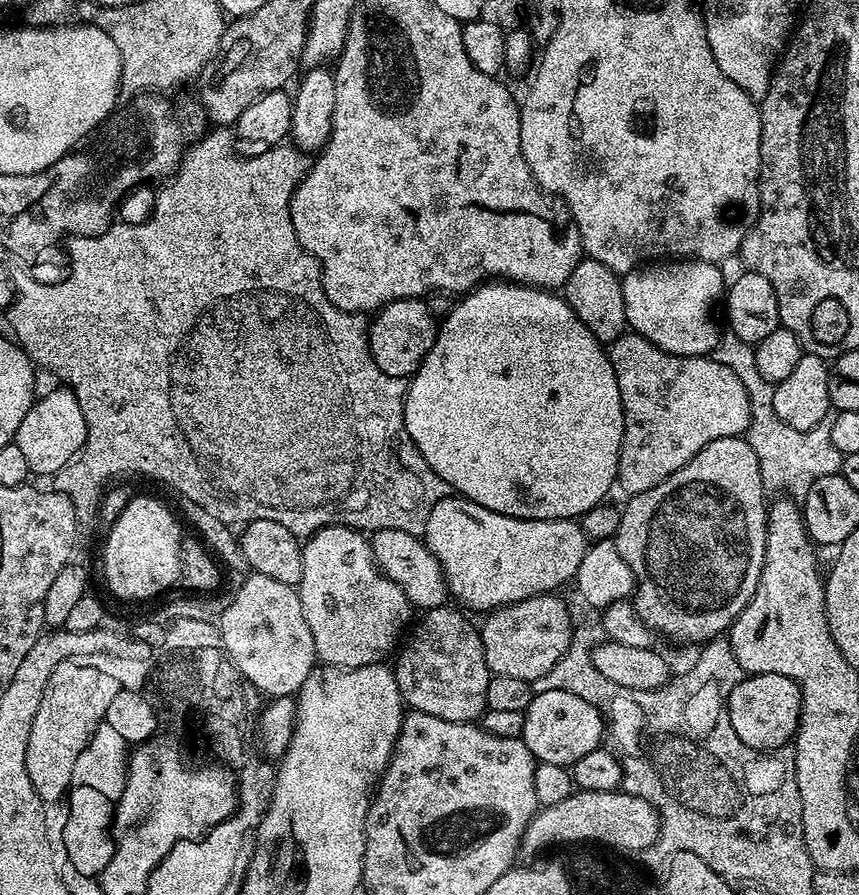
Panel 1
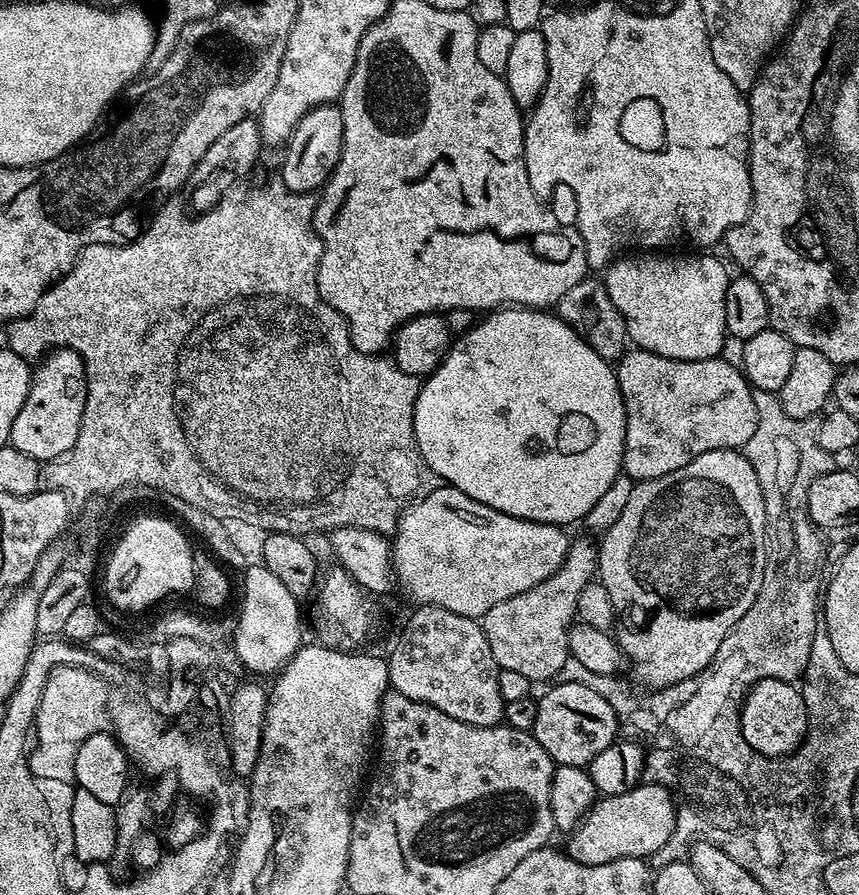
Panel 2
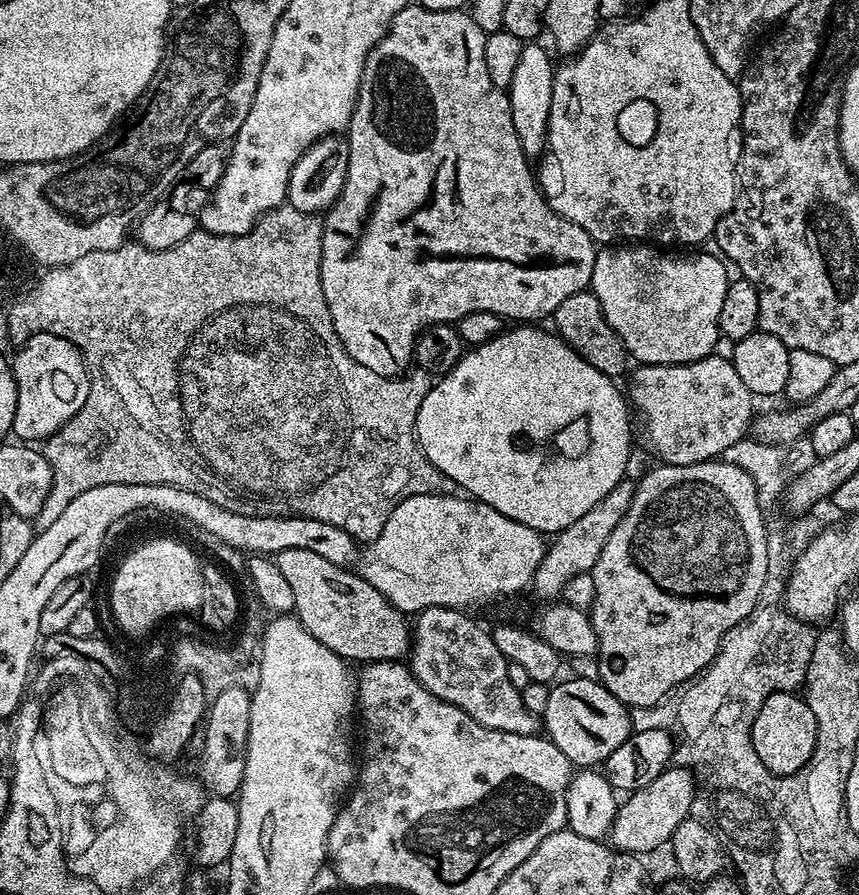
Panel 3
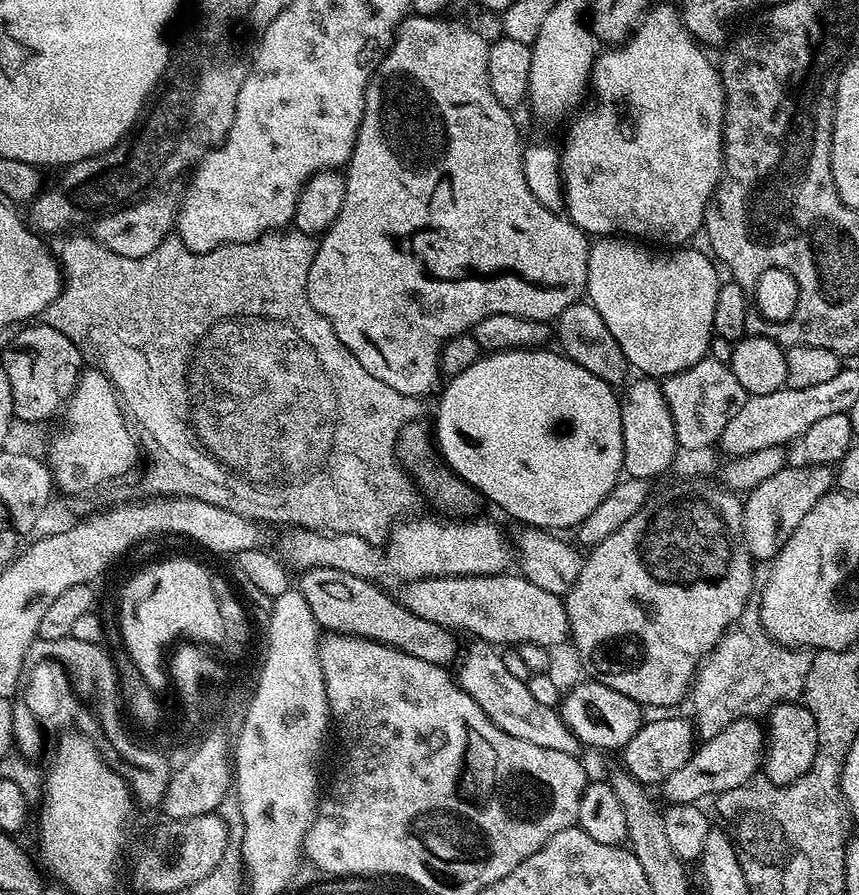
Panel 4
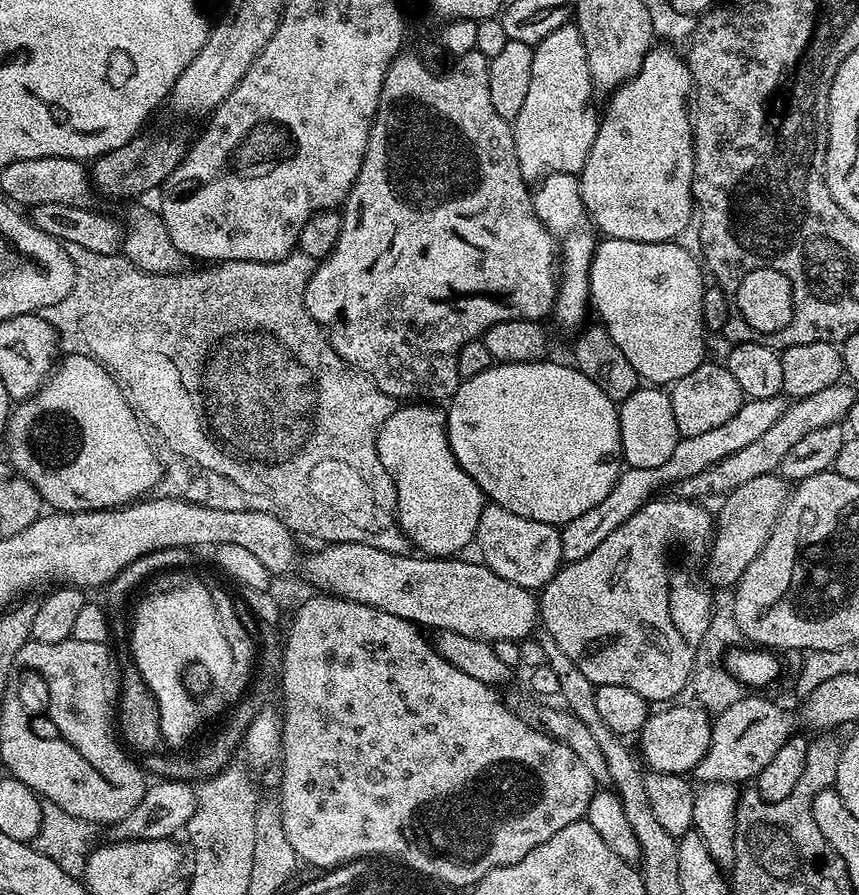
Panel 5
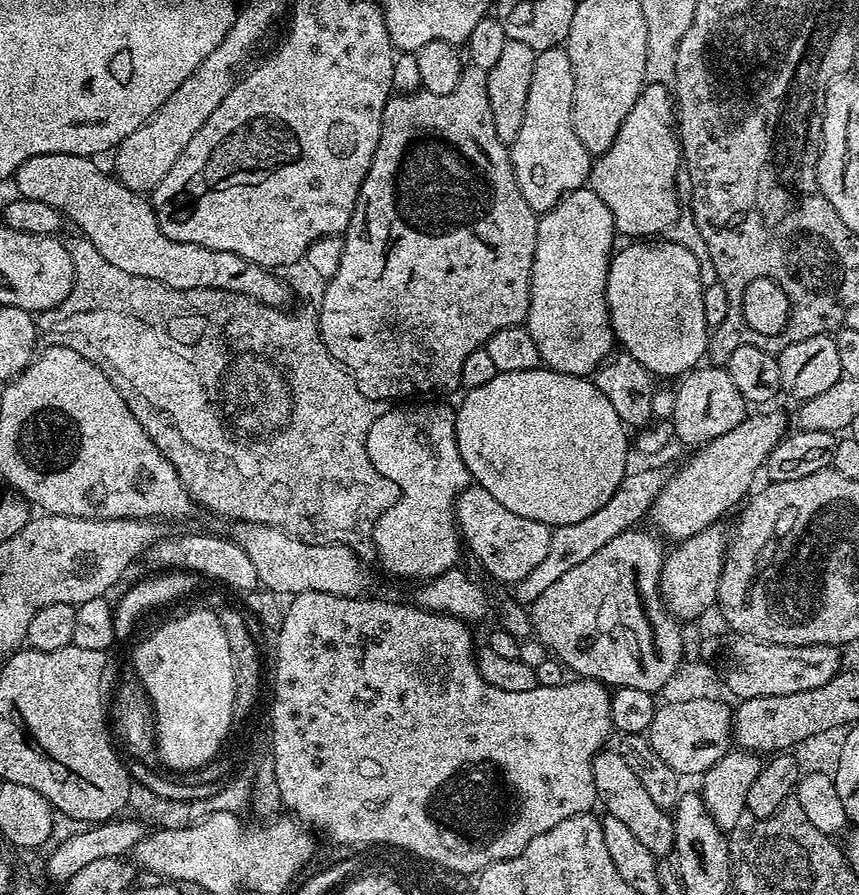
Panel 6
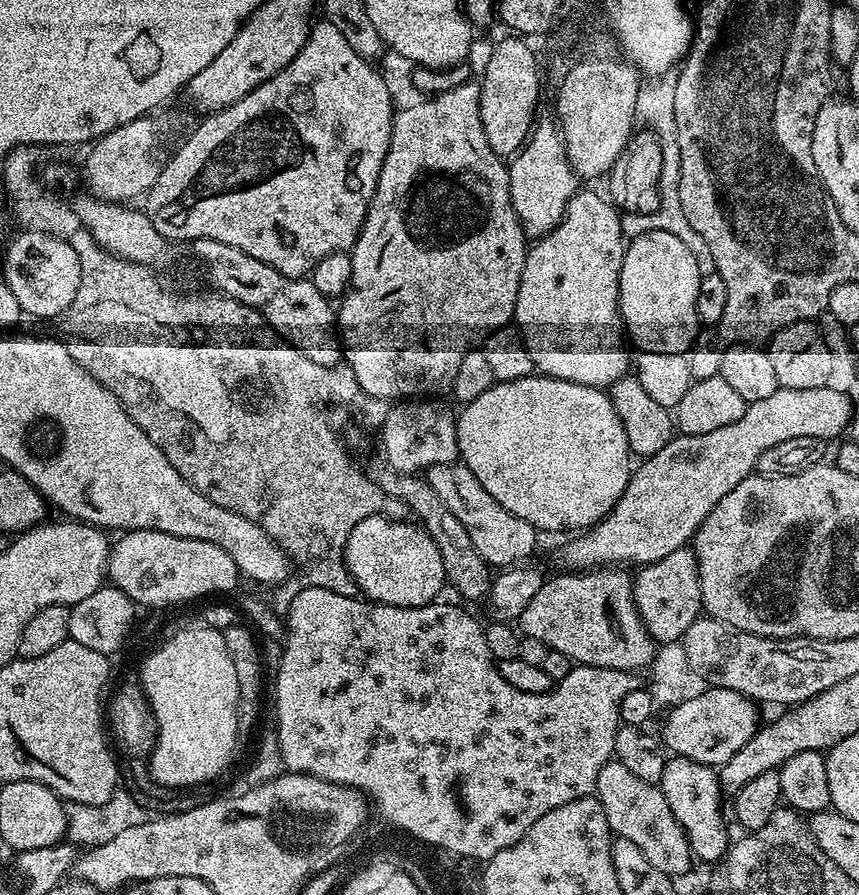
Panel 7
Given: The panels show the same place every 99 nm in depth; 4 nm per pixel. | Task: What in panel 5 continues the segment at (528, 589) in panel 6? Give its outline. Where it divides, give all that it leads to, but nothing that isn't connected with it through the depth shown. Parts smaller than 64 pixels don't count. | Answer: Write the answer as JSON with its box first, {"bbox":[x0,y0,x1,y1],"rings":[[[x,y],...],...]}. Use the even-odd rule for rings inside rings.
{"bbox":[560,396,785,561],"rings":[[[780,396],[761,400],[745,399],[738,414],[722,422],[722,426],[714,426],[714,430],[706,430],[706,434],[694,434],[680,439],[674,448],[674,454],[662,466],[656,466],[654,469],[625,467],[616,480],[616,485],[610,490],[610,494],[606,494],[606,498],[602,498],[602,502],[594,506],[594,510],[586,510],[586,514],[578,514],[578,518],[574,518],[560,528],[565,561],[586,558],[590,550],[602,546],[602,541],[609,534],[614,534],[614,530],[618,530],[618,526],[622,526],[626,518],[630,518],[642,505],[653,499],[659,493],[656,492],[659,488],[664,488],[667,484],[668,487],[675,486],[679,480],[692,478],[694,474],[702,474],[702,470],[722,462],[722,458],[730,458],[730,454],[738,454],[738,450],[750,446],[750,442],[754,442],[761,434],[766,434],[766,430],[770,430],[770,426],[778,422],[785,407],[785,401]]]}

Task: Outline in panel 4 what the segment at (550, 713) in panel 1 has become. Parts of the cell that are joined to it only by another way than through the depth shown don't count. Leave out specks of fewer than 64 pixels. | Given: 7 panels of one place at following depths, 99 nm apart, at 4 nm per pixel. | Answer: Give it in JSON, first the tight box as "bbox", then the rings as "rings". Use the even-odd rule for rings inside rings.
{"bbox":[558,678,641,750],"rings":[[[588,678],[585,681],[585,684],[576,684],[569,692],[567,689],[563,693],[558,709],[561,718],[566,722],[566,726],[570,726],[570,730],[580,739],[580,743],[585,749],[616,748],[616,750],[623,750],[630,742],[630,738],[634,738],[634,734],[638,734],[640,729],[641,705],[636,704],[634,698],[626,698],[626,694],[618,694],[618,690],[610,690],[610,686],[602,686],[597,680]]]}

